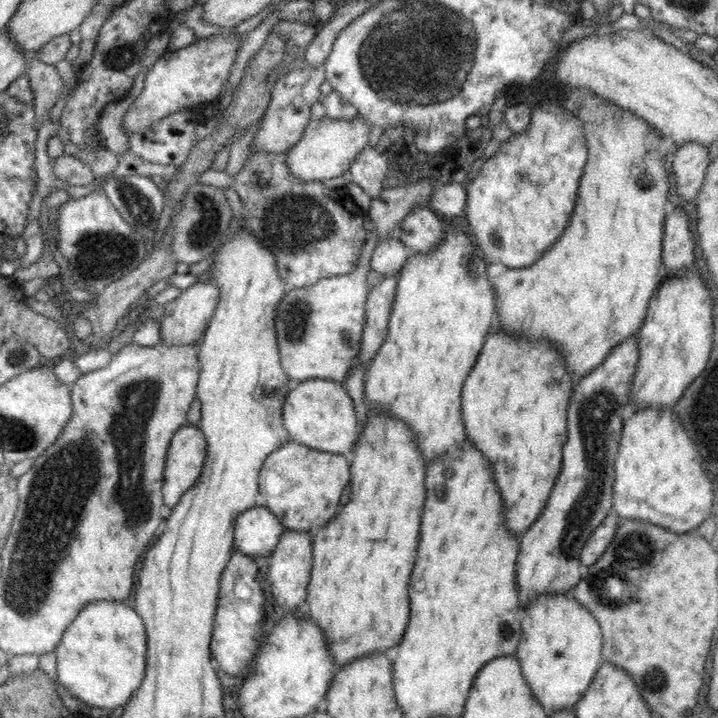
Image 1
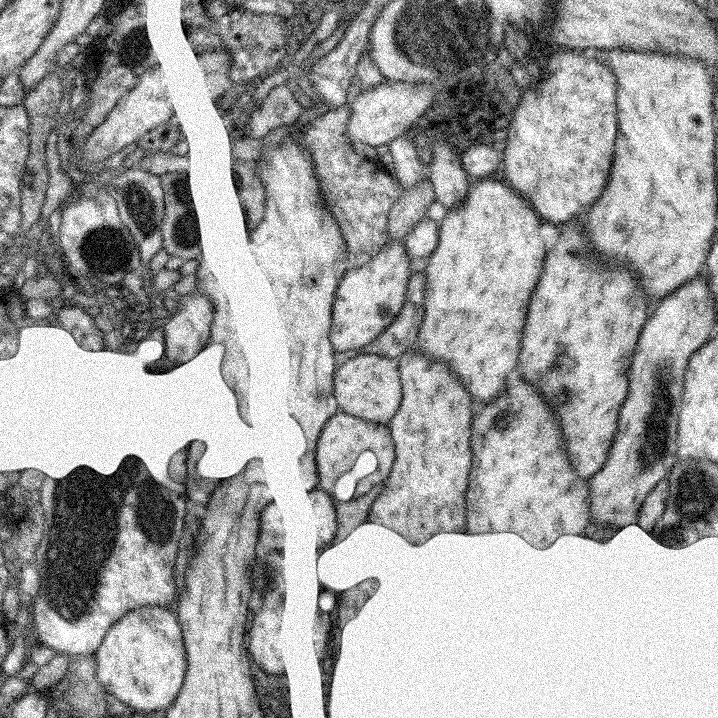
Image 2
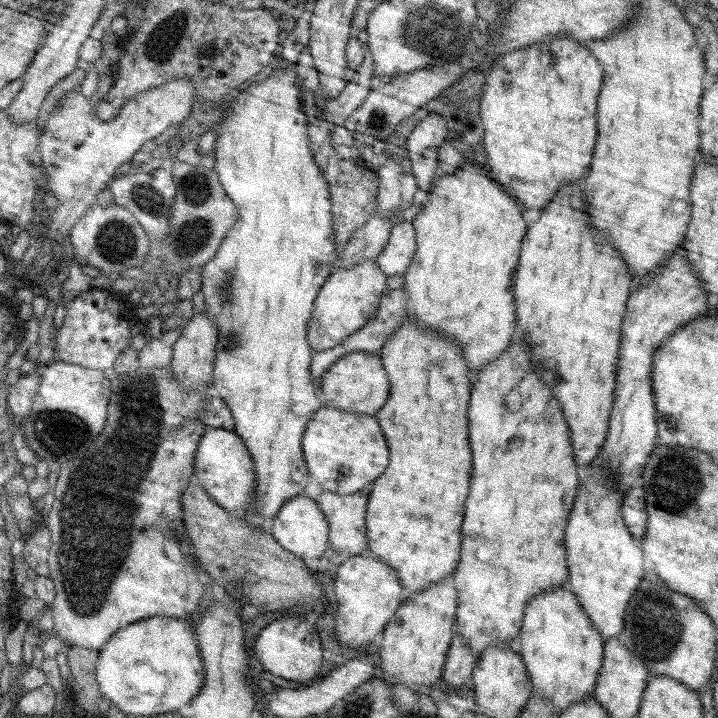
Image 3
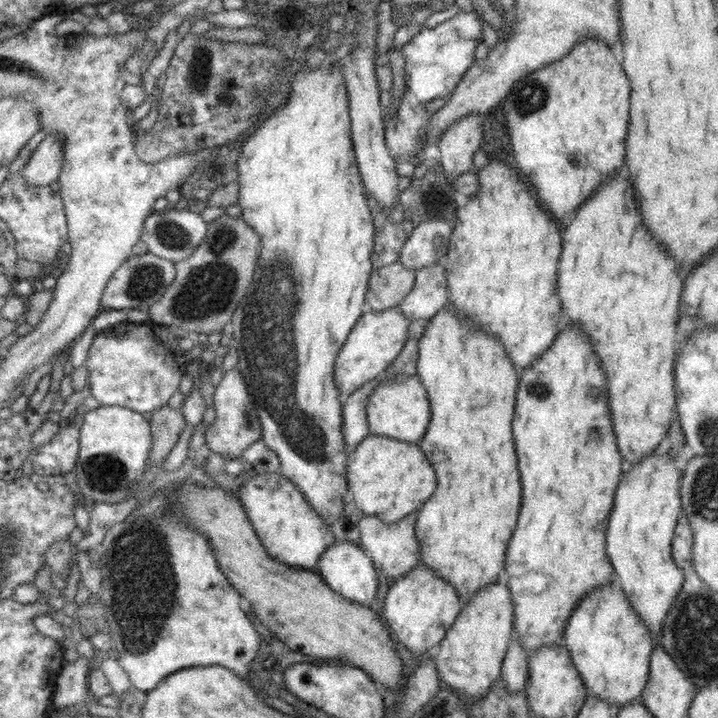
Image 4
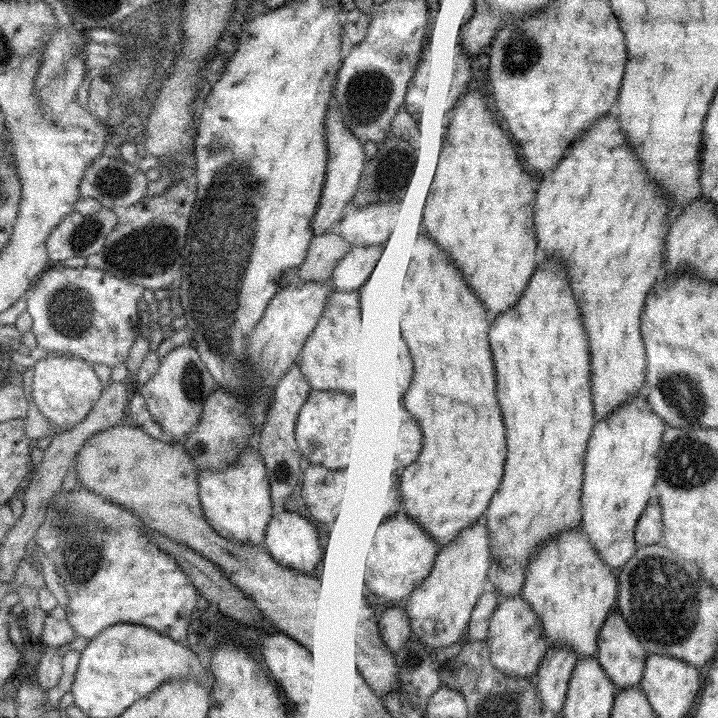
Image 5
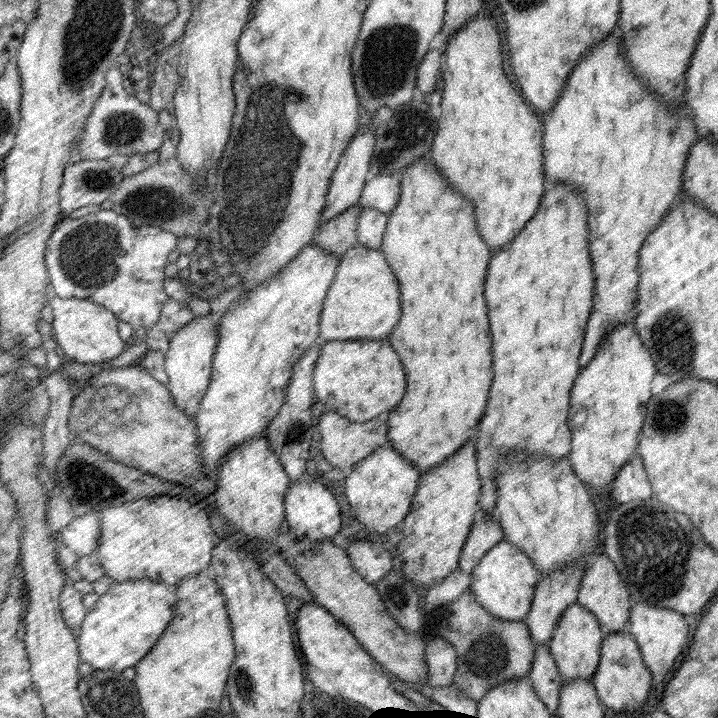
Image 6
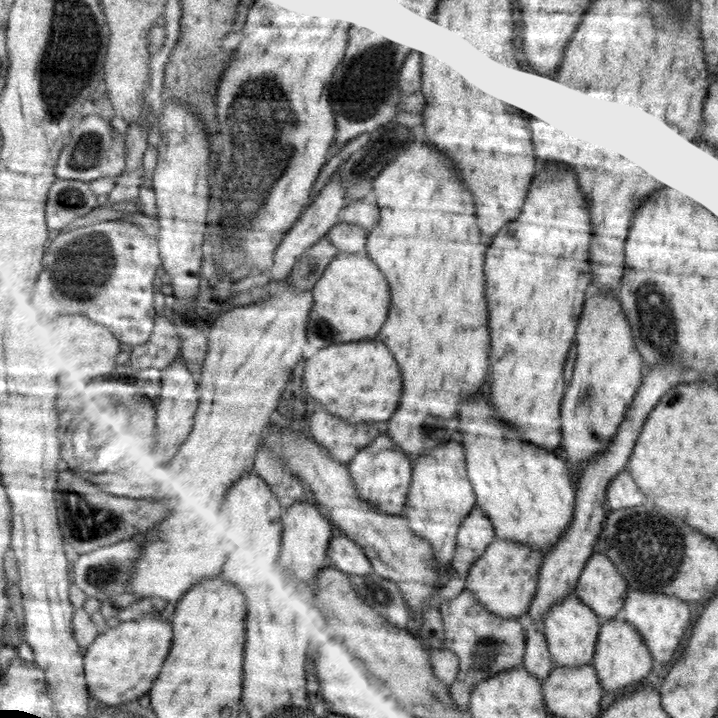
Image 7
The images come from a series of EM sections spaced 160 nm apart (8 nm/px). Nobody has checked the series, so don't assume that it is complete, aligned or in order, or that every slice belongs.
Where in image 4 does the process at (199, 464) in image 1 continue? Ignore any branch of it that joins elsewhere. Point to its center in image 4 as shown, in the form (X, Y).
(287, 527)

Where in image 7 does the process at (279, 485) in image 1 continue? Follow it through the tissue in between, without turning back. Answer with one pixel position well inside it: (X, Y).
(358, 382)

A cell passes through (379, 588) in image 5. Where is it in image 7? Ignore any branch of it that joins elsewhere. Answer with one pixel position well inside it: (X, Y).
(380, 474)

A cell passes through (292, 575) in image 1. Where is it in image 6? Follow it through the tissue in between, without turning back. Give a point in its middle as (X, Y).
(343, 444)

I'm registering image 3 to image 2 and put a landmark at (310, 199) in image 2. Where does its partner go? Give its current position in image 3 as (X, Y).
(290, 202)

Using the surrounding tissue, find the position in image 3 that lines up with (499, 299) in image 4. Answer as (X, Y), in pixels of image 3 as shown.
(463, 268)

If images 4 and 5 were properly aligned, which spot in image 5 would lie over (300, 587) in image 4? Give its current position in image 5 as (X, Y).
(239, 545)

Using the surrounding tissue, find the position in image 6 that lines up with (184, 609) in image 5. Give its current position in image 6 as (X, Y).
(201, 561)

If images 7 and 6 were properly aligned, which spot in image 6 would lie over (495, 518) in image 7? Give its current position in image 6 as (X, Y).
(503, 506)

